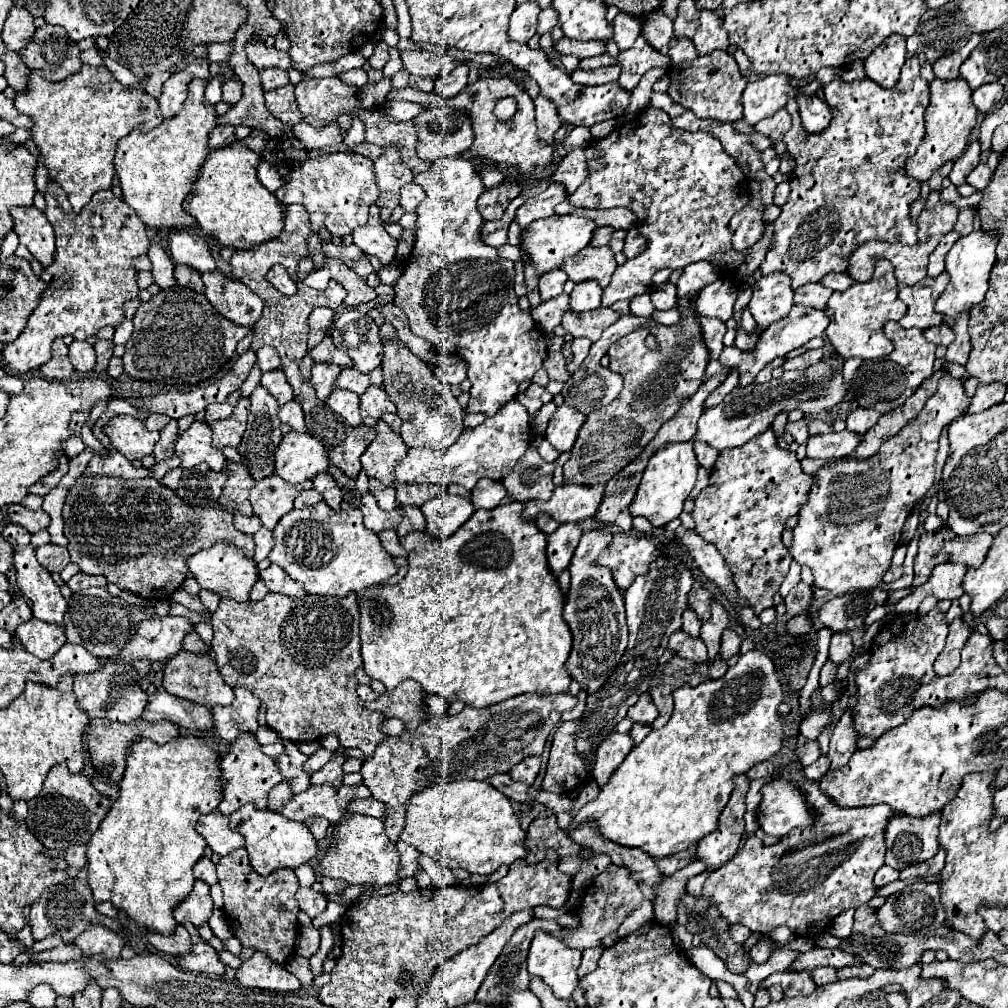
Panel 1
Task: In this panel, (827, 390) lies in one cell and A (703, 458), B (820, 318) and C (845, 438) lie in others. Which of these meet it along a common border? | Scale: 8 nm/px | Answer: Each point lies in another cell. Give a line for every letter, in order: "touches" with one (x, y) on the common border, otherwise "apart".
A: touches (707, 444)
B: touches (745, 385)
C: apart

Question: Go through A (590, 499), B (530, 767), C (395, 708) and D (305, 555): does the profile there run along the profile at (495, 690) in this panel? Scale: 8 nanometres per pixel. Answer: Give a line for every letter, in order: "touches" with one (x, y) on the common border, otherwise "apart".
A: touches (522, 514)
B: apart
C: touches (409, 679)
D: touches (370, 586)

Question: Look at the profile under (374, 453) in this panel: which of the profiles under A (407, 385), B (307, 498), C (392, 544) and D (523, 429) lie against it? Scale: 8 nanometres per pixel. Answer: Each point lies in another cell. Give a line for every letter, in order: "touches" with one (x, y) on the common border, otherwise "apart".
A: touches (403, 441)
B: apart
C: apart
D: touches (397, 463)

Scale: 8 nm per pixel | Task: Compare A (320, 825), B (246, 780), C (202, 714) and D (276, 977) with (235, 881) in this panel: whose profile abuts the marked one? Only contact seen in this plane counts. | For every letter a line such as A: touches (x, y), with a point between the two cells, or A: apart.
A: apart
B: apart
C: apart
D: touches (268, 957)

